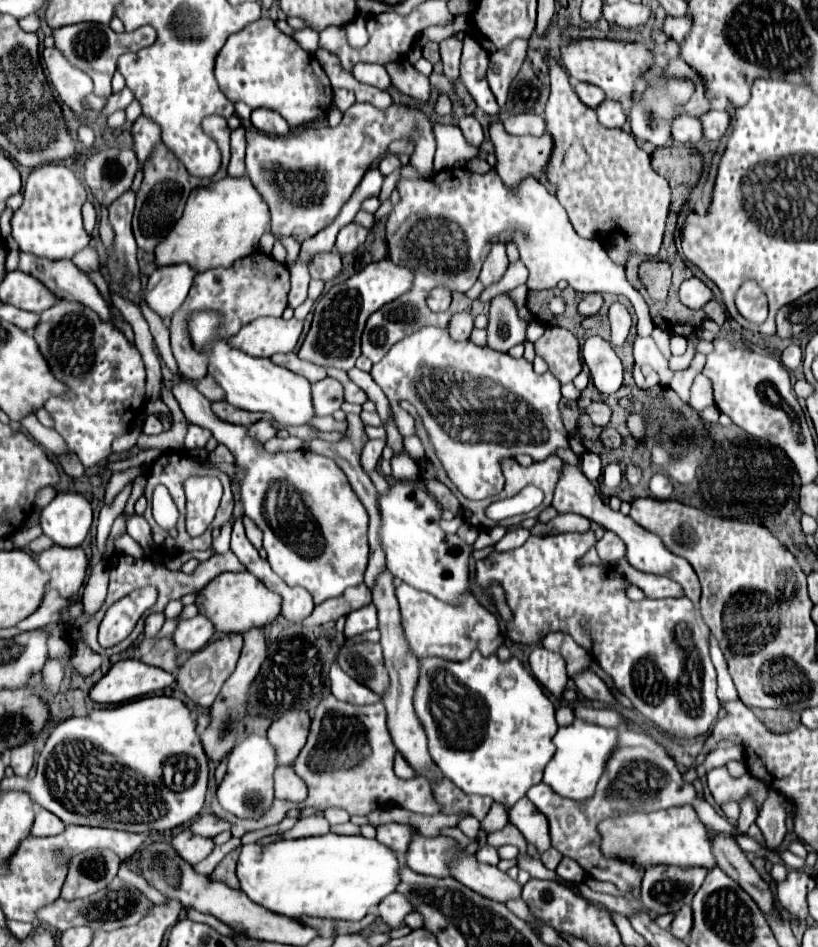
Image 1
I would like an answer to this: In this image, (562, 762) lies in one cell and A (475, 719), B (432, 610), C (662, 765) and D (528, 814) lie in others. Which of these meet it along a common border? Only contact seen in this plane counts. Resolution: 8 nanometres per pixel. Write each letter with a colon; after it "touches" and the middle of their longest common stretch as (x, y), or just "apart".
A: touches (552, 755)
B: apart
C: touches (604, 726)
D: apart

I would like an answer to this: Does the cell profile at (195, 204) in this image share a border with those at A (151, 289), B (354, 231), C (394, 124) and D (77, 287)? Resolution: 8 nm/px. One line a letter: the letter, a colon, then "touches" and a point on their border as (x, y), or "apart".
A: touches (179, 263)
B: apart
C: touches (262, 198)
D: apart

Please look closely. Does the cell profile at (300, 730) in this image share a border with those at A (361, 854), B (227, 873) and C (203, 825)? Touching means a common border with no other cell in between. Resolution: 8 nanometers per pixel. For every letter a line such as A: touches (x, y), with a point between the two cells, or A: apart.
A: apart
B: apart
C: apart

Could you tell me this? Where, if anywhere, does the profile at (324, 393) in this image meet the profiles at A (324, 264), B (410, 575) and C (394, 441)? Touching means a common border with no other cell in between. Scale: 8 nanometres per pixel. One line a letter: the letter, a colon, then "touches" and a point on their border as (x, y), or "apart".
A: apart
B: apart
C: apart

